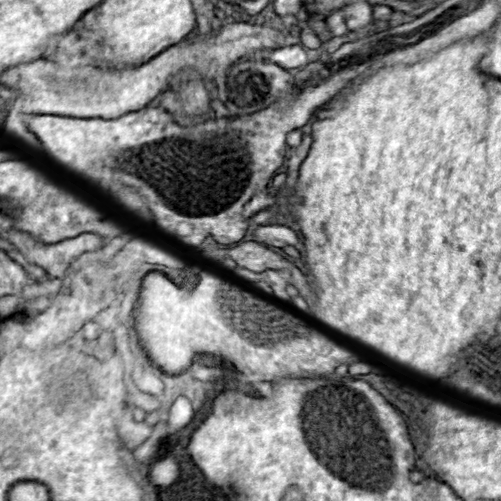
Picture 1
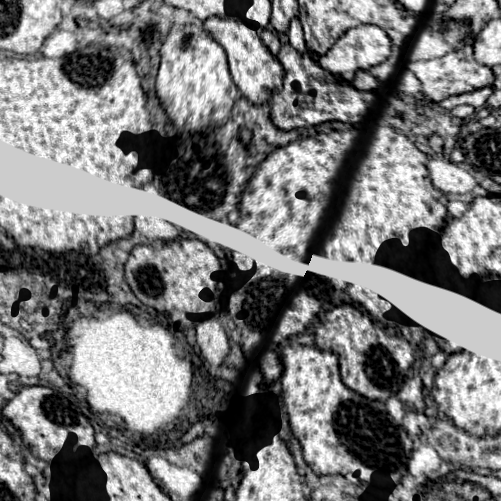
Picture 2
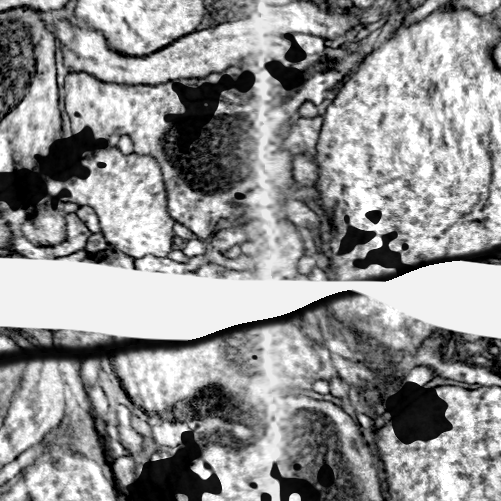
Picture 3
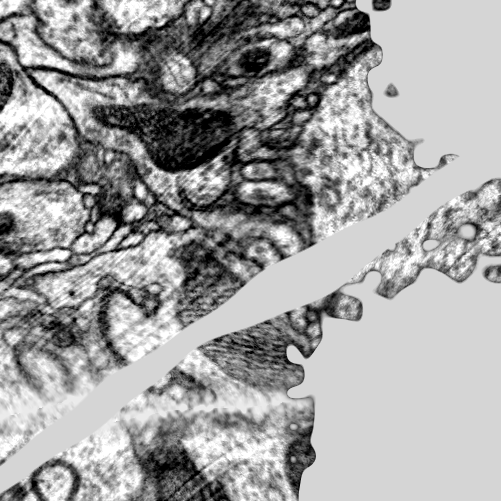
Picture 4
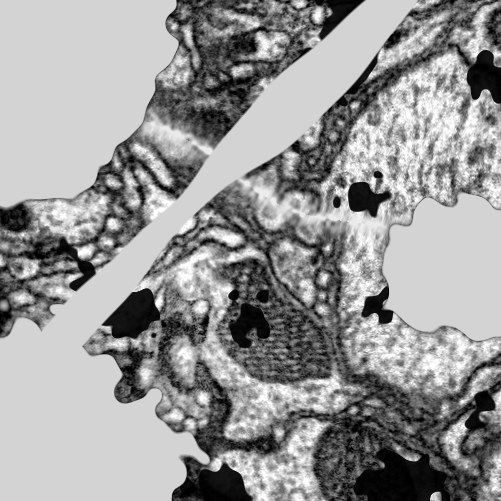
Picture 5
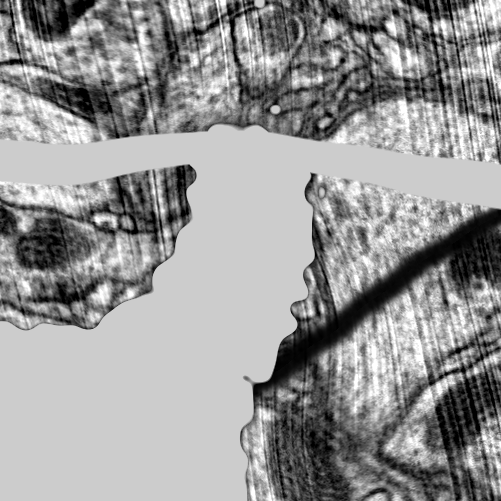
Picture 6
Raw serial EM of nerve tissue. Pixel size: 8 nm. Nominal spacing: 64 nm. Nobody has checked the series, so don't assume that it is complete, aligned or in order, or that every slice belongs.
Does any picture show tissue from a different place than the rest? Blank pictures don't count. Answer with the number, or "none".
2

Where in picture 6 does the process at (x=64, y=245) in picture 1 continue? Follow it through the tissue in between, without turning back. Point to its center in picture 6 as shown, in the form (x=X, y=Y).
(x=102, y=296)

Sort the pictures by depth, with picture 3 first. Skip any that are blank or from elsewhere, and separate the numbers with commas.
3, 1, 4, 5, 6

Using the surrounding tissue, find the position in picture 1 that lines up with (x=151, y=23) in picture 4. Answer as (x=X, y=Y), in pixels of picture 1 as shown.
(x=165, y=41)

